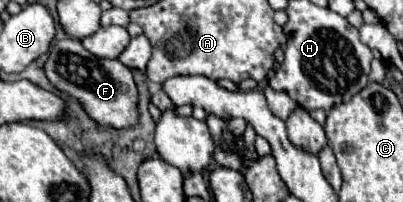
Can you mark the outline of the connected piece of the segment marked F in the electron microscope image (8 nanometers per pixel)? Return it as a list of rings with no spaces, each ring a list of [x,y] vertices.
[[[67,37],[51,45],[49,59],[45,61],[45,75],[59,91],[79,99],[97,123],[115,129],[125,129],[137,123],[137,87],[131,69],[123,67],[117,59],[111,61],[91,55],[79,39]]]

